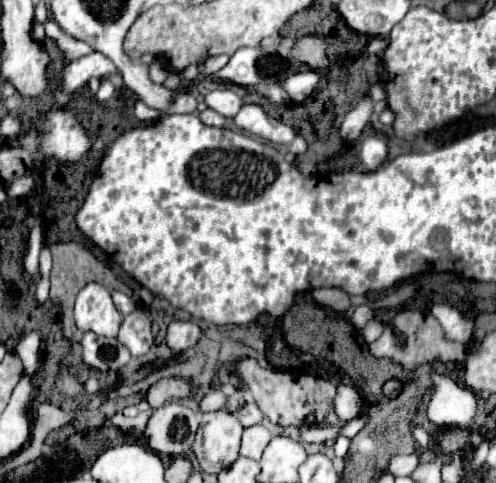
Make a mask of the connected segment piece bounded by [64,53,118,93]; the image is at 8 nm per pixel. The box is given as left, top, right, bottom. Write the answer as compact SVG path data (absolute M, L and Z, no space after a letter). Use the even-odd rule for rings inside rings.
M92 53L86 57L74 59L64 69L64 91L68 93L80 91L82 87L88 85L90 77L98 77L102 81L104 75L114 75L114 73L118 73L114 63L102 53Z

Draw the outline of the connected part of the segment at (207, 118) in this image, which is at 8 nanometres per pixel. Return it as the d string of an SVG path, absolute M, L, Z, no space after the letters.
M206 109L200 113L200 121L204 125L210 125L210 127L222 127L224 125L224 117L212 109Z

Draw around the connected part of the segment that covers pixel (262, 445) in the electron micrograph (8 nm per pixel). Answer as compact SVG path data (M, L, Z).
M252 425L244 429L242 435L242 447L240 447L240 455L250 457L250 459L260 459L262 451L266 449L266 445L270 443L272 433L264 427L264 425Z

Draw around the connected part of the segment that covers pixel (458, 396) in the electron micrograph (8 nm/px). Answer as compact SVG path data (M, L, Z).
M434 375L432 377L432 381L434 381L434 395L432 395L432 399L430 399L430 403L428 403L428 419L432 421L432 423L436 423L436 425L456 425L461 428L465 428L469 425L470 421L472 421L475 416L477 409L477 401L478 398L470 389L466 389L464 385L460 385L458 381L454 381L454 379L450 379L450 377L446 377L446 375Z

